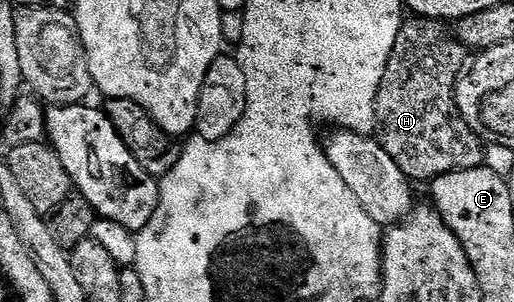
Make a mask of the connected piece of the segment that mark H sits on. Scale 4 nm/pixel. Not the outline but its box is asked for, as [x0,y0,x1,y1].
[374,16,483,183]

